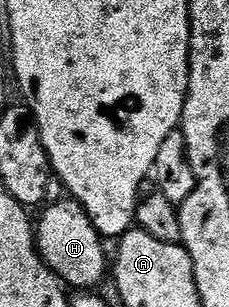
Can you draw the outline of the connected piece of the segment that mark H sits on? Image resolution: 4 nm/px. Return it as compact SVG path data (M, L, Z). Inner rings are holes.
M66 200L51 207L46 206L42 210L44 213L41 219L38 218L35 227L38 251L44 262L64 284L73 285L81 291L93 289L104 280L107 273L105 253L100 245L103 241L85 208L77 200Z

